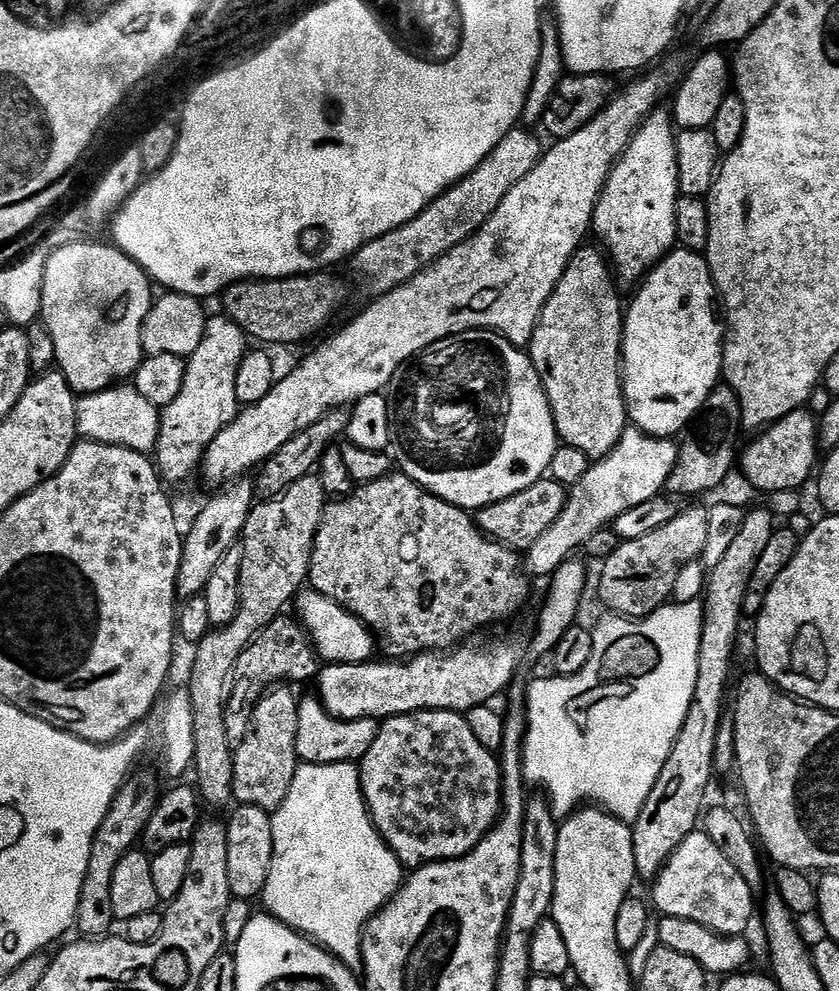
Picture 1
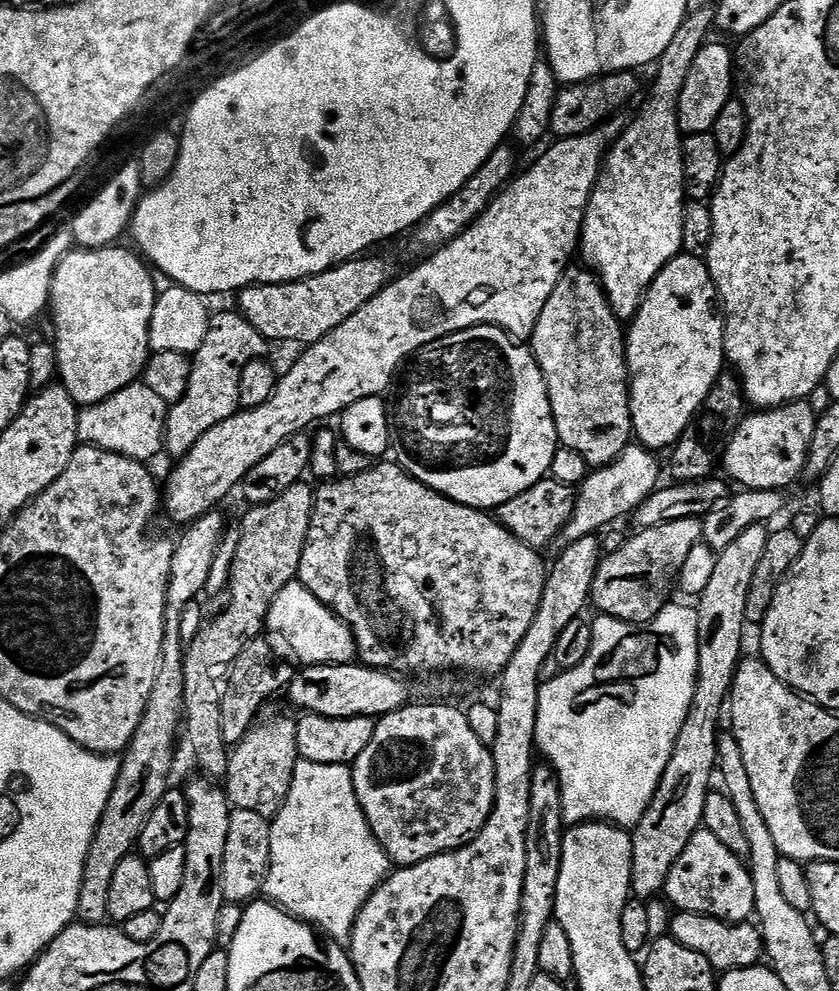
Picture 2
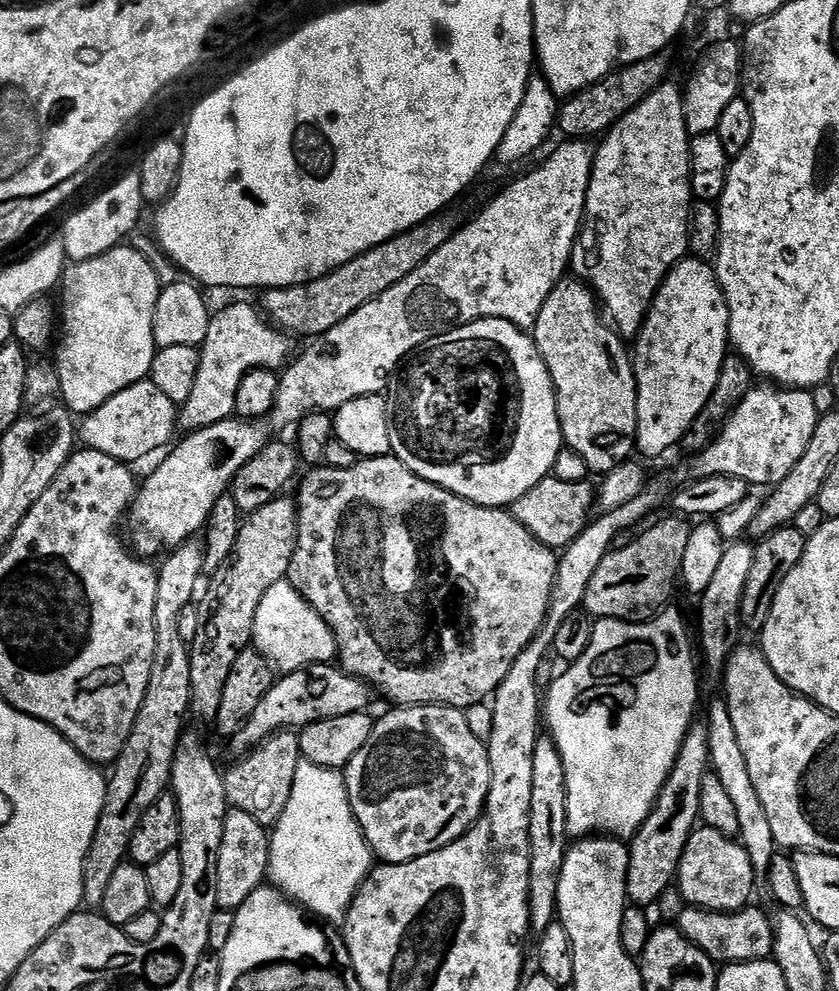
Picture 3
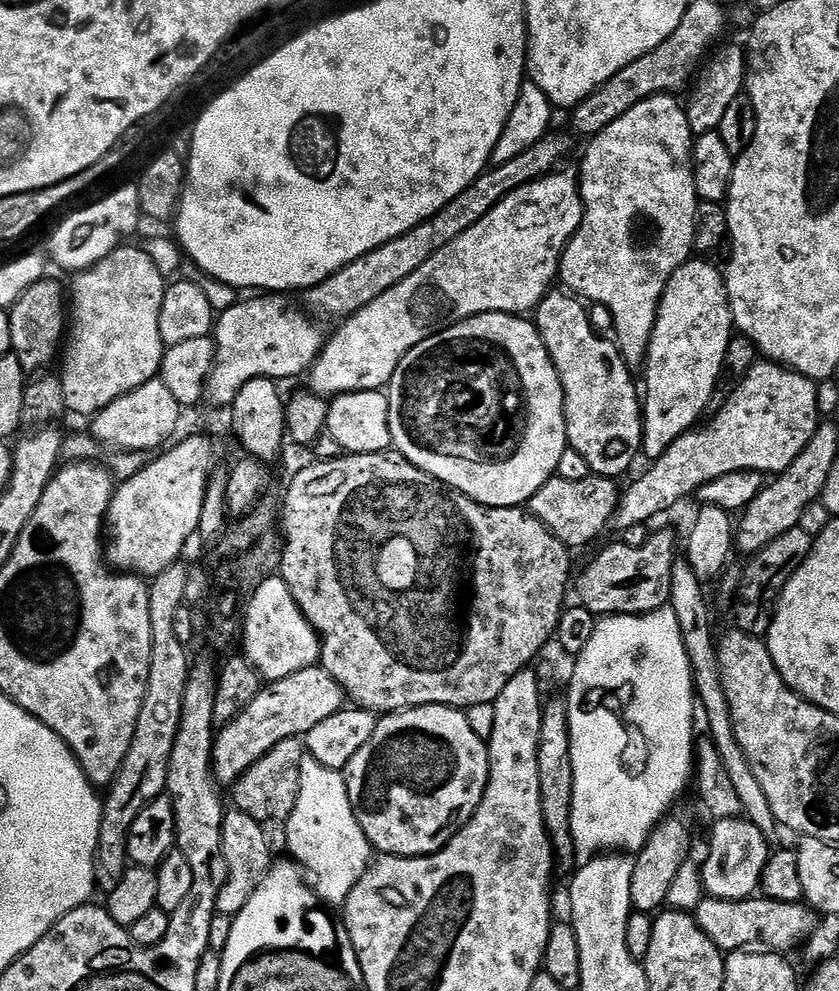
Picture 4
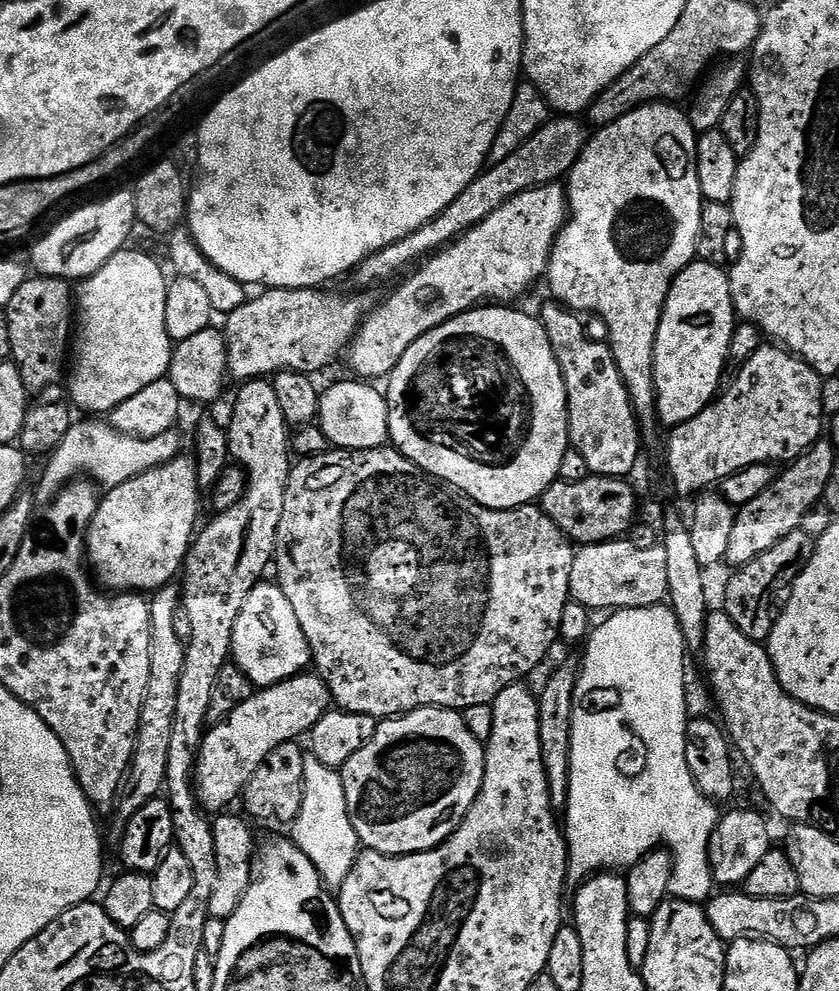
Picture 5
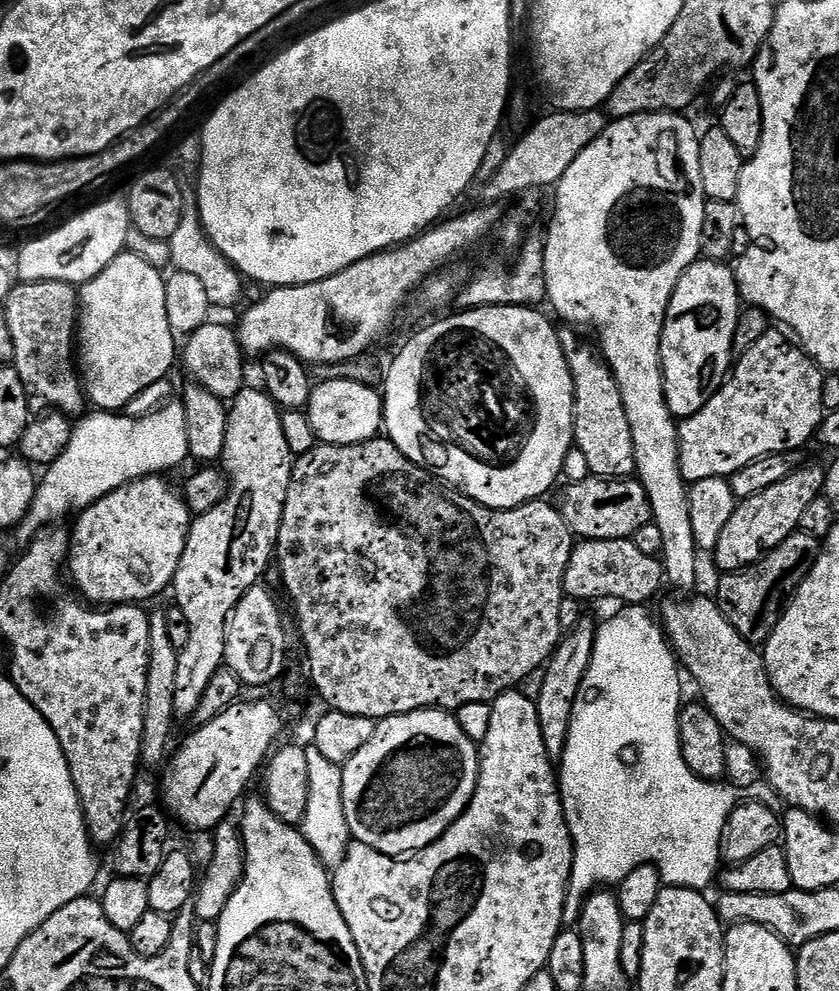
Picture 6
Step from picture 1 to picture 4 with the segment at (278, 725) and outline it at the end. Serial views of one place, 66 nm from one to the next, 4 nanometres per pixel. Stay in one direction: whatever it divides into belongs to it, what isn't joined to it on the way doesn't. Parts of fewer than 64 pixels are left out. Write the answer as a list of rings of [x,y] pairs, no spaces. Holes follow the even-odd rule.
[[[299,739],[278,742],[274,750],[262,754],[262,758],[258,758],[258,762],[254,762],[254,766],[250,766],[250,770],[246,770],[246,774],[231,785],[235,811],[250,814],[250,818],[265,826],[271,825],[271,820],[287,821],[294,810],[294,802],[298,802],[300,771],[305,754],[305,745]]]

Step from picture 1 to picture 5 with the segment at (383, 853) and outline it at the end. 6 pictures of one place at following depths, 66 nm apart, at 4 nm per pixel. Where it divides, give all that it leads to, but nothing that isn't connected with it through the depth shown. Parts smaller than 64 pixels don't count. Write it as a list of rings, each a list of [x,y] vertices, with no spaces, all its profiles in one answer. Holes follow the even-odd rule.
[[[305,755],[304,761],[306,774],[302,810],[298,810],[298,818],[290,825],[290,838],[300,847],[302,854],[306,854],[310,862],[314,862],[325,885],[329,889],[338,890],[342,882],[346,882],[357,856],[362,851],[362,845],[350,822],[343,775],[337,769],[318,762],[314,755]]]

